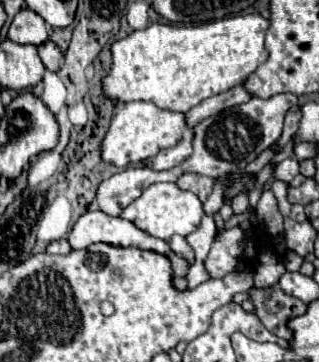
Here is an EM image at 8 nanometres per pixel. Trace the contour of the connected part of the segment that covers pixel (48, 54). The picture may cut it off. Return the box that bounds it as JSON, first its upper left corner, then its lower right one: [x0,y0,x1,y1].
[38,40,62,72]

